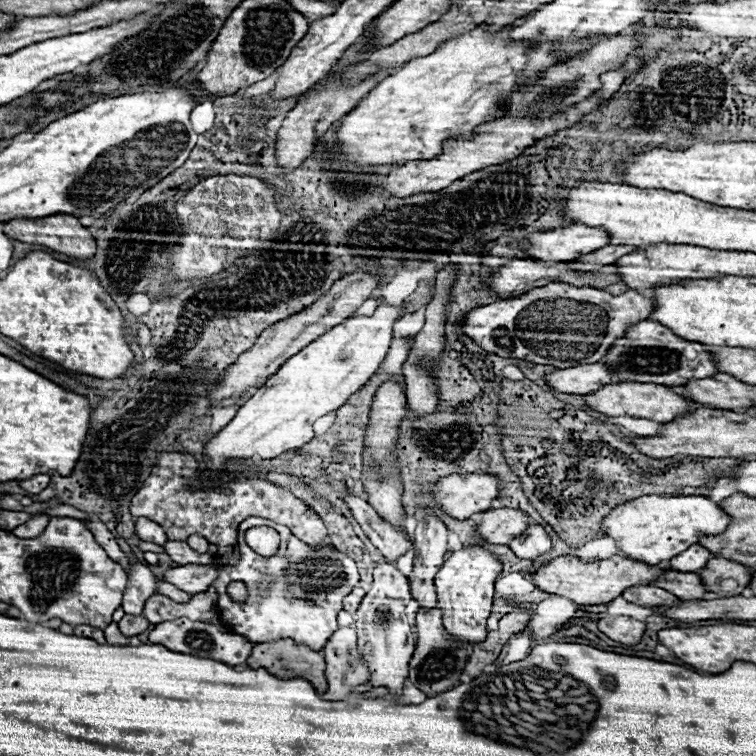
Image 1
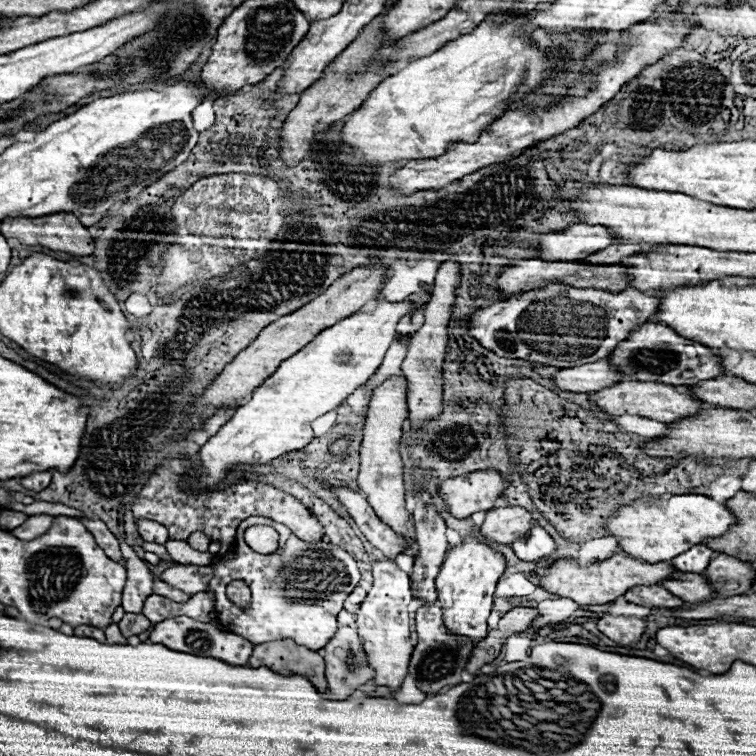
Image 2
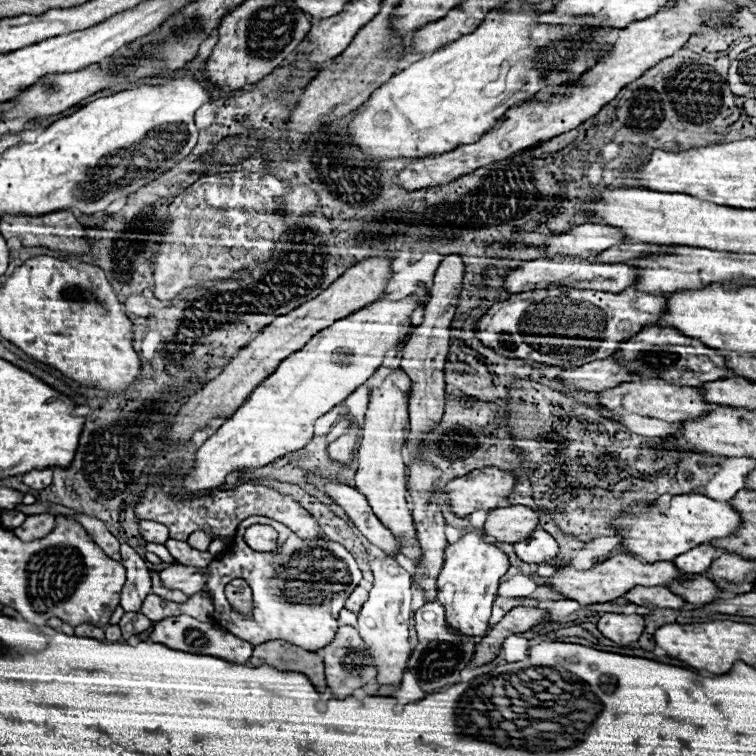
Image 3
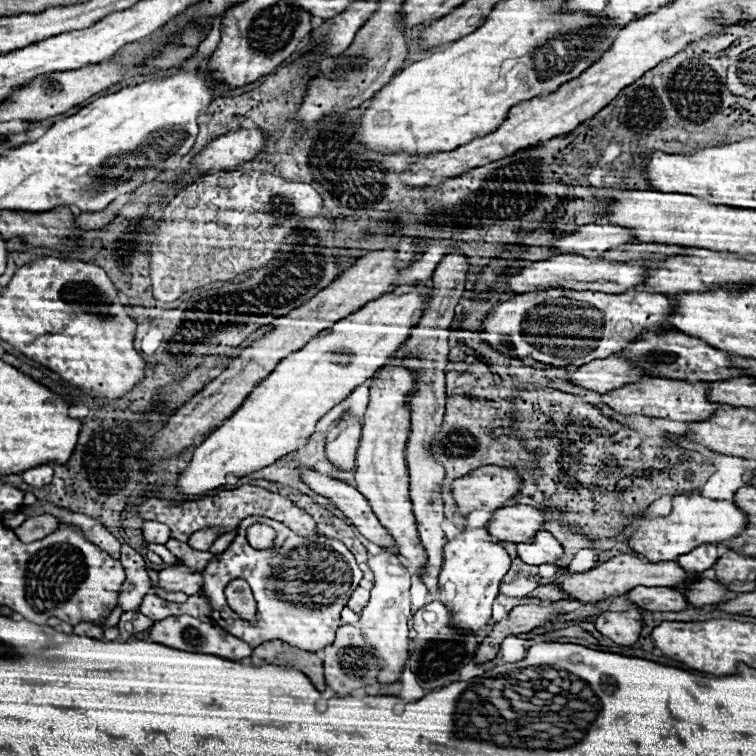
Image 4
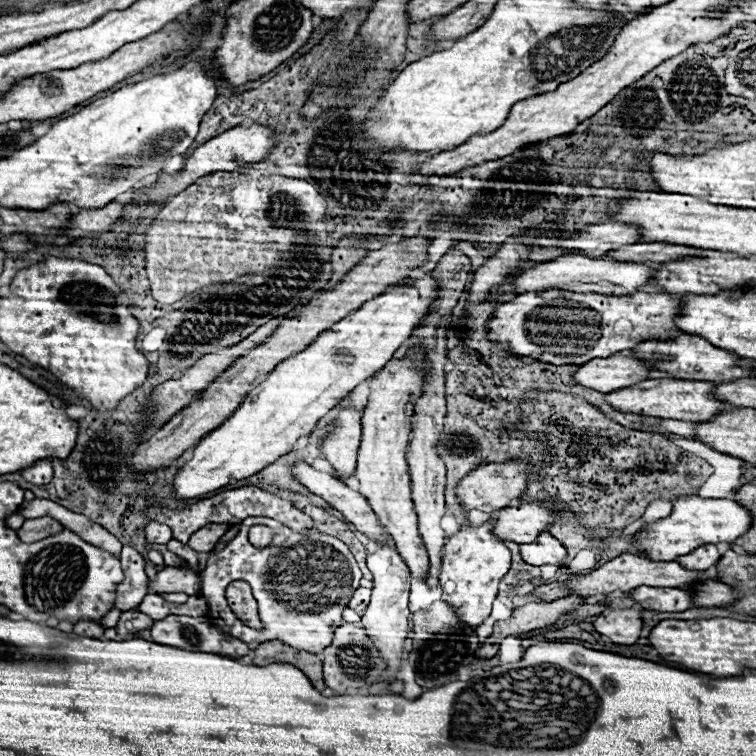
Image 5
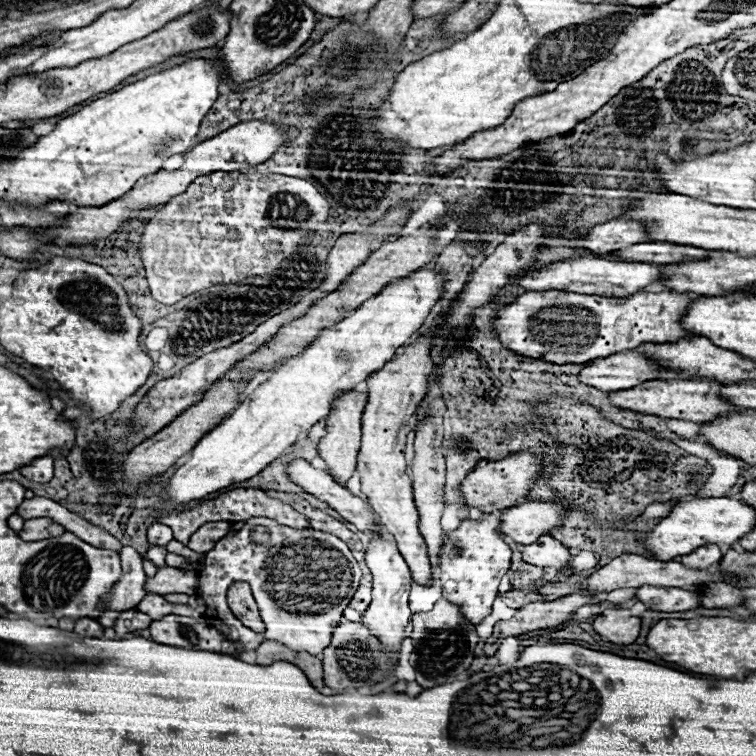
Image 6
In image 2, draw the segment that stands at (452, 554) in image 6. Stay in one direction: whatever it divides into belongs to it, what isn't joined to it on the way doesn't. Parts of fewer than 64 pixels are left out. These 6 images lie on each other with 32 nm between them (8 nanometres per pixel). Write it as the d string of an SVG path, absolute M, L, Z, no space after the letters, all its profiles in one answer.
M466 536L458 546L448 548L446 560L436 578L438 588L438 606L444 610L444 622L450 632L468 636L468 638L484 638L488 632L488 616L494 602L494 590L500 576L506 570L506 558L494 550L492 546L480 542L478 536Z

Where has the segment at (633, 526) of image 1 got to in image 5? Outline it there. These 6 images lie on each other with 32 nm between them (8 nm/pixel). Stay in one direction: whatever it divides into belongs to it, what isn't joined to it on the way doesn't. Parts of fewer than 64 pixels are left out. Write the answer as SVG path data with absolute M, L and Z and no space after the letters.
M682 496L674 500L674 508L668 518L660 518L652 524L646 524L642 532L636 534L634 544L638 550L646 552L650 560L676 560L686 552L702 544L732 544L736 538L746 534L752 526L752 512L740 506L736 500L728 498L700 498L700 496Z

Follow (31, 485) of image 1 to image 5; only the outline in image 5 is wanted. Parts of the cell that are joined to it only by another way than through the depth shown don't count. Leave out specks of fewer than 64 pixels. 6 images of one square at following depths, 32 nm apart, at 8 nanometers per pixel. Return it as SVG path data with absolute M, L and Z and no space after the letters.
M38 460L22 470L22 476L32 484L48 484L52 480L52 460Z

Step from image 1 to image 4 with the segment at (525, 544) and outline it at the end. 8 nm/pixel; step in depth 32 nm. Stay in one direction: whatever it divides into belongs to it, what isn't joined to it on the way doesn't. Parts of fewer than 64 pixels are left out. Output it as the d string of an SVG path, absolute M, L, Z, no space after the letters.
M540 530L532 542L528 544L518 544L518 556L526 564L556 564L564 554L564 548L560 542L546 530Z

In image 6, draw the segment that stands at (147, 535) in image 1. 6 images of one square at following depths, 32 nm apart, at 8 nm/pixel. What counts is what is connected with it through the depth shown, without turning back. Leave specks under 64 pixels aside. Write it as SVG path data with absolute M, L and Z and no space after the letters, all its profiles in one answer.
M152 524L148 528L148 540L150 544L158 544L158 546L166 546L172 540L172 528L166 524Z

